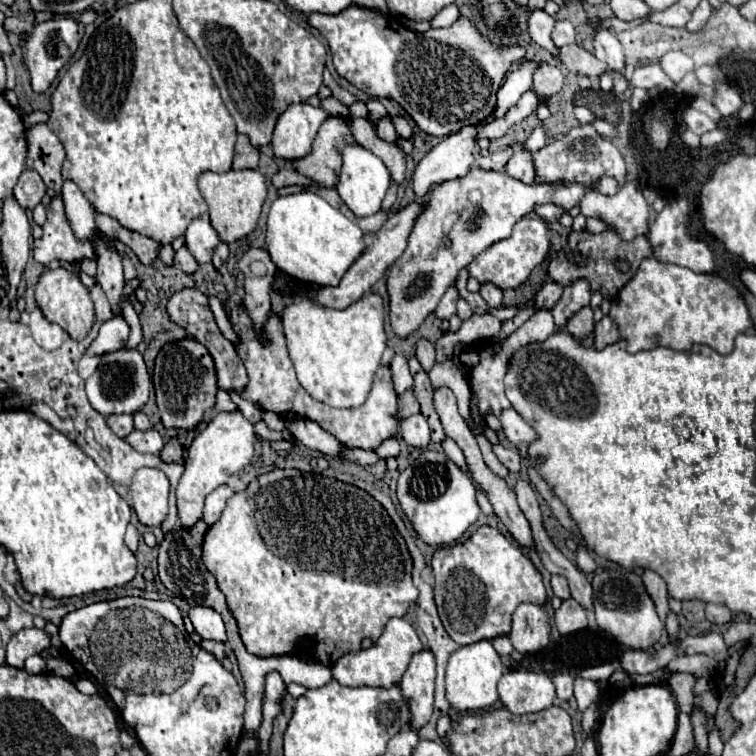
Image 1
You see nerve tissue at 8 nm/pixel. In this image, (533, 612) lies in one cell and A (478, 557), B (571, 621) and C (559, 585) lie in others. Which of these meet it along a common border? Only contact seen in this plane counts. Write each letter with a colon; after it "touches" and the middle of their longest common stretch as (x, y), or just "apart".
A: touches (517, 607)
B: touches (552, 622)
C: apart

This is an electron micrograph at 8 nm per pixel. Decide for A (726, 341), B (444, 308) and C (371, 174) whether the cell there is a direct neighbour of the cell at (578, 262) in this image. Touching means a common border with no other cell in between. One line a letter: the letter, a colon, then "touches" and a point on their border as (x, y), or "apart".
A: touches (631, 277)
B: apart
C: apart

